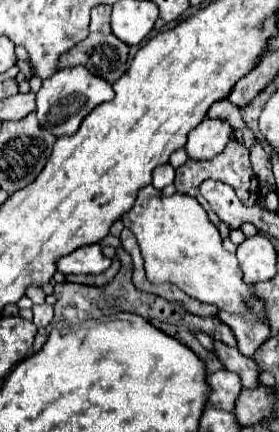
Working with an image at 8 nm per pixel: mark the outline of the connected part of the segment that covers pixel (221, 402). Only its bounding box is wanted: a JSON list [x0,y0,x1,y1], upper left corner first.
[208,370,242,412]

